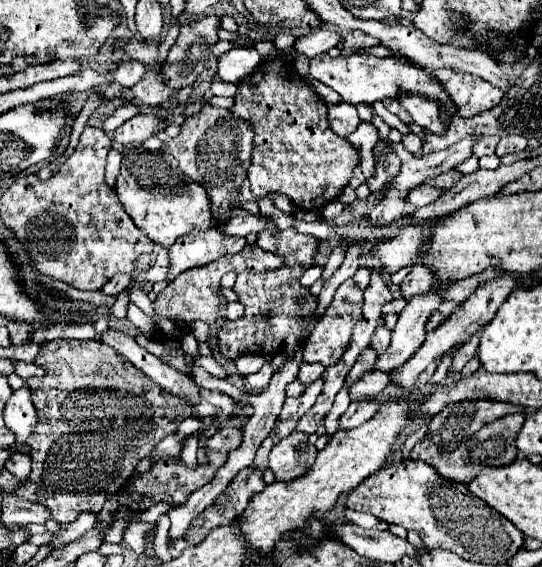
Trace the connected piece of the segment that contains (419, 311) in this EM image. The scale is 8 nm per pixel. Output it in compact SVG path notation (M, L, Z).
M429 291L413 297L407 303L407 307L401 311L399 321L391 333L391 343L377 357L373 371L389 373L389 371L401 367L401 363L405 363L417 351L417 347L421 347L421 343L425 339L427 317L439 305L441 305L441 299L437 299L437 295L429 295Z

